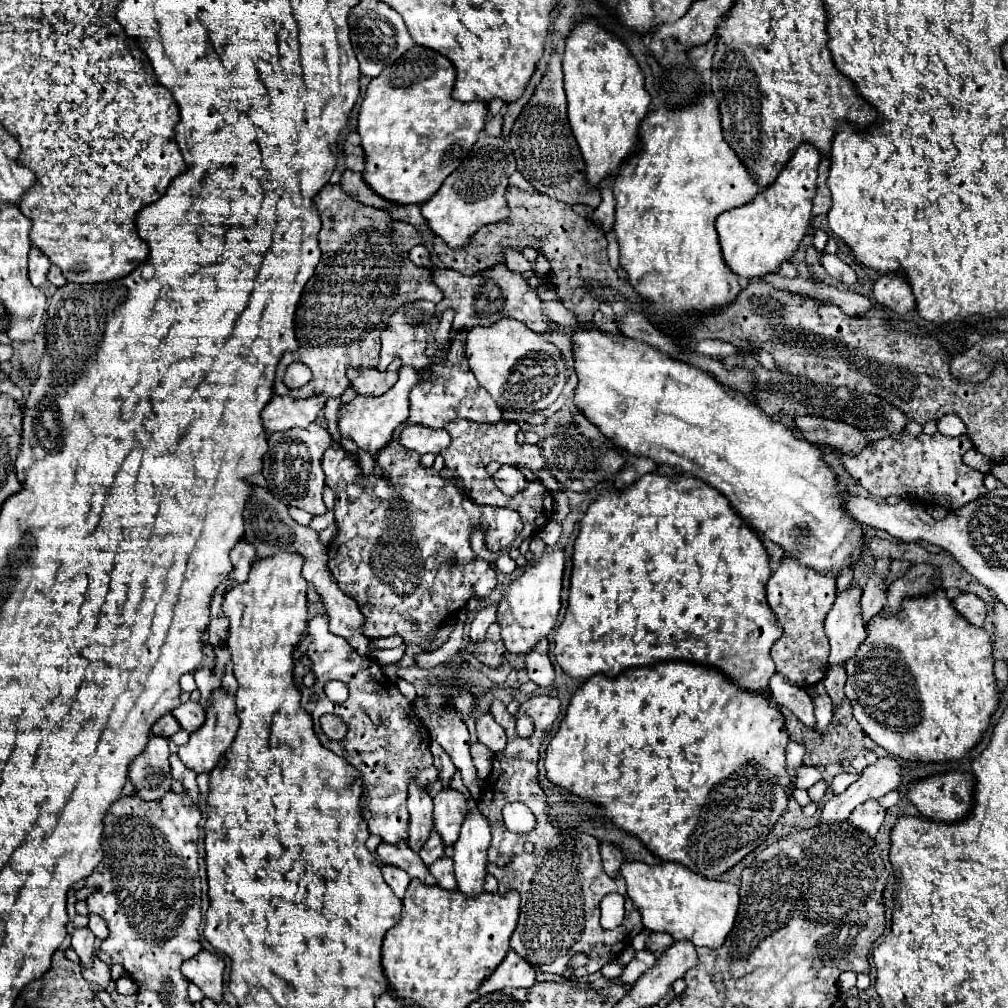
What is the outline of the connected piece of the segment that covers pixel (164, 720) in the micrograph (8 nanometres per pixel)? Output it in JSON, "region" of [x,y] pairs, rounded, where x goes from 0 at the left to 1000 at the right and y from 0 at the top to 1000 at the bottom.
{"region":[[[171,708],[159,710],[159,714],[151,718],[151,728],[153,728],[153,730],[163,730],[163,732],[169,732],[175,724],[179,724],[179,718],[175,716],[175,712],[173,712]]]}

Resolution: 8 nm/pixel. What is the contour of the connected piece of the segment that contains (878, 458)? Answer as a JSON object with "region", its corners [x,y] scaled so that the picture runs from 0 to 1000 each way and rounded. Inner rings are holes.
{"region":[[[929,429],[925,433],[915,431],[913,435],[903,435],[901,431],[895,431],[891,437],[877,435],[871,438],[863,438],[853,450],[847,452],[837,452],[831,448],[827,450],[841,466],[841,470],[865,492],[879,494],[887,490],[899,496],[907,496],[915,502],[929,500],[940,506],[950,506],[956,500],[978,490],[974,478],[976,470],[954,460],[954,450],[962,444],[964,438],[958,431],[950,435],[940,435]]]}

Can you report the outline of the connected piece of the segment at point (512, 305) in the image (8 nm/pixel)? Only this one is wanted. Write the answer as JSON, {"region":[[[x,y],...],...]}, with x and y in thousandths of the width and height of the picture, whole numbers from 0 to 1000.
{"region":[[[411,244],[407,248],[407,258],[415,264],[425,266],[431,274],[431,280],[440,288],[440,298],[433,304],[433,312],[437,315],[438,310],[450,308],[452,310],[450,321],[448,321],[450,327],[466,327],[470,323],[490,321],[492,317],[498,317],[498,315],[510,315],[520,319],[526,327],[542,329],[544,317],[538,313],[538,298],[534,290],[526,288],[524,278],[518,276],[516,272],[508,272],[500,262],[494,262],[482,268],[484,272],[470,272],[470,274],[460,274],[452,268],[433,268],[429,266],[427,252],[421,244]]]}

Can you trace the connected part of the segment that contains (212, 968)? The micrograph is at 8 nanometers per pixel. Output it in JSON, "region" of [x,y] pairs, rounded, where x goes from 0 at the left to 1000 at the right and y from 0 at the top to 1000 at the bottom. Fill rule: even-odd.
{"region":[[[198,942],[194,948],[183,952],[179,960],[181,968],[187,974],[194,976],[204,990],[212,992],[214,996],[220,994],[220,966],[222,966],[222,952],[216,946]]]}

